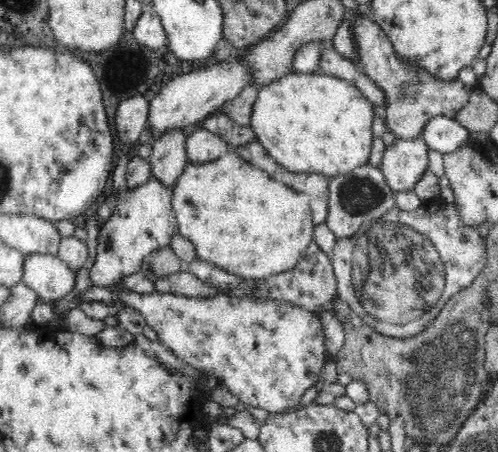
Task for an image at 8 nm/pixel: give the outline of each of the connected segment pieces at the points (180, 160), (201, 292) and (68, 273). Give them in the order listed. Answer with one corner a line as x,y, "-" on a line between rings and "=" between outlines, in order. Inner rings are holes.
173,129
153,142
148,158
151,176
164,186
173,186
189,164
185,156
186,137
182,129
=
182,269
171,275
156,279
154,288
159,293
174,293
177,295
210,297
215,296
217,288
204,283
197,276
=
33,254
25,256
22,281
32,287
41,300
32,310
33,322
51,323
55,318
55,308
64,303
76,286
75,271
57,255

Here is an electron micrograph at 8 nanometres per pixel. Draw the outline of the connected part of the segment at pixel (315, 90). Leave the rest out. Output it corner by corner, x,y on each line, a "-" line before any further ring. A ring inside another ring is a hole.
292,72
257,89
248,126
256,140
278,165
294,173
315,173
337,177
368,164
373,143
373,105
354,85
344,79
320,72

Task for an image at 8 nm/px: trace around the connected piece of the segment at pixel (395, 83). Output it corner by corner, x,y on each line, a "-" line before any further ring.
370,16
352,18
352,33
355,34
356,47
360,58
359,68
372,79
384,92
388,99
386,119
387,130
394,133
396,139
414,139
421,137
422,126
436,115
455,118
457,112
469,101
470,87
457,78
440,81
431,74
409,66
401,60
393,50
393,44
388,35
373,22

